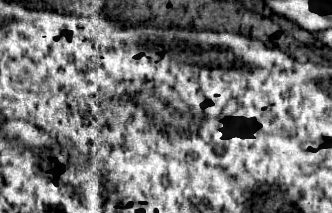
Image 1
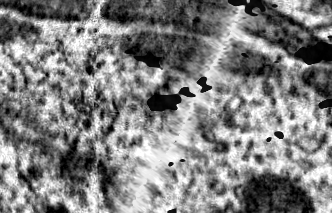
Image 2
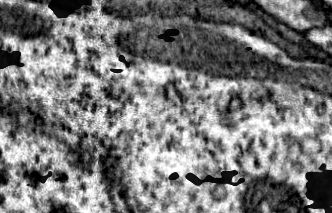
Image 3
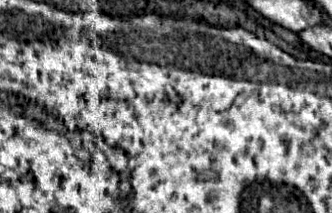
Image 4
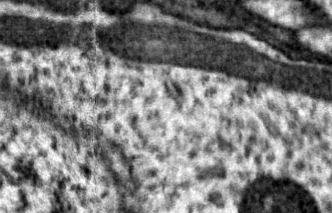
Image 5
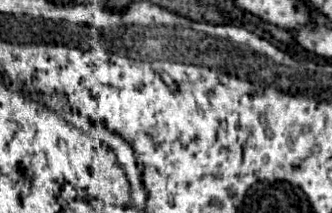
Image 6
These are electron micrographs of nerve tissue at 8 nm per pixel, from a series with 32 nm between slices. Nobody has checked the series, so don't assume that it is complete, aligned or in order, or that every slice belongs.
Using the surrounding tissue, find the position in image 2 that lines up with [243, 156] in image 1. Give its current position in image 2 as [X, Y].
[244, 153]

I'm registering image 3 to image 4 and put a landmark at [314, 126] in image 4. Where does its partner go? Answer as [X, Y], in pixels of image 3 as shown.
[317, 124]

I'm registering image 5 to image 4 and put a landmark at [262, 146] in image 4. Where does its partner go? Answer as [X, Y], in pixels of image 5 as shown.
[266, 146]

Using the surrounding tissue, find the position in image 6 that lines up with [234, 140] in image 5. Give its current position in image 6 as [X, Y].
[231, 143]

